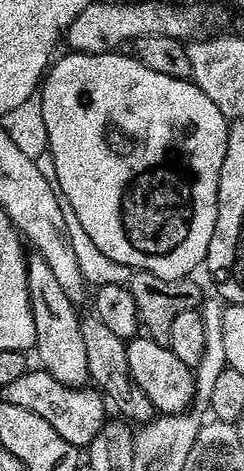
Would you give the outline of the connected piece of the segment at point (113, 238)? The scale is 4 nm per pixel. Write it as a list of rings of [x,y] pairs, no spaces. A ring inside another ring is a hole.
[[[119,50],[101,54],[68,51],[67,56],[60,55],[48,67],[41,84],[41,107],[45,116],[45,130],[48,131],[47,151],[50,152],[51,161],[57,170],[54,183],[61,195],[69,198],[69,206],[73,206],[85,234],[93,238],[93,246],[97,246],[97,250],[101,250],[105,258],[113,258],[113,262],[121,262],[127,268],[148,272],[162,280],[181,280],[190,277],[191,271],[206,261],[209,238],[213,238],[225,143],[225,117],[221,110],[217,110],[215,103],[190,79],[182,80],[169,78],[169,74],[157,74],[157,70],[149,70],[149,66],[135,59],[134,55],[122,56],[123,54]]]

